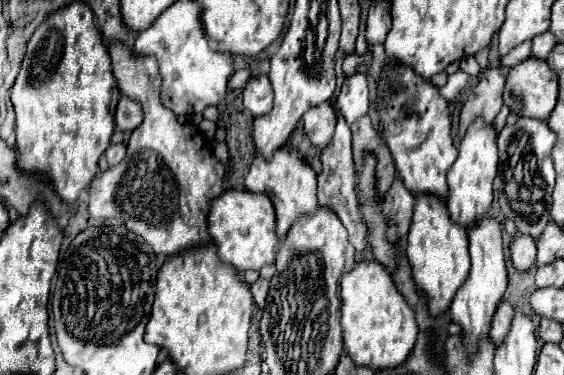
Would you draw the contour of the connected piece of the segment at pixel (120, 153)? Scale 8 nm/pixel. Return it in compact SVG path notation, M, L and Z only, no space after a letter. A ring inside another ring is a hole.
M112 143L108 149L106 149L106 159L108 159L108 163L110 163L110 167L112 165L116 165L116 163L120 163L122 159L124 159L124 155L126 155L126 145L124 143Z

